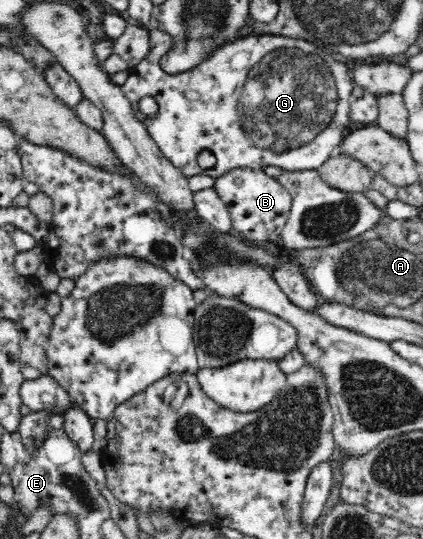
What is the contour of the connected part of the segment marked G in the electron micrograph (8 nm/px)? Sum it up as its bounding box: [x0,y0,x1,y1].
[121,28,353,180]

